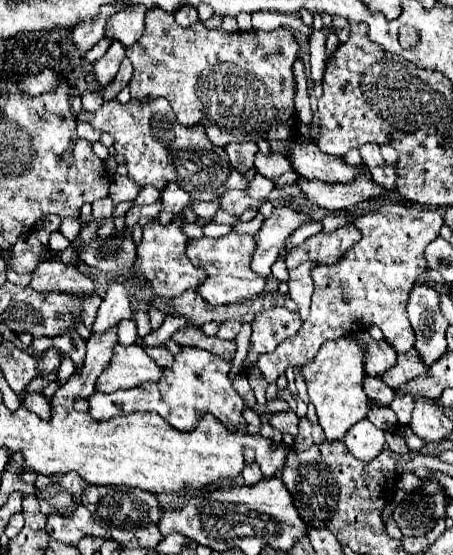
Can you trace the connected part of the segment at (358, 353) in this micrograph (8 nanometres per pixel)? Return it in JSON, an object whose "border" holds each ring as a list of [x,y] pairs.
{"border":[[[341,337],[325,343],[315,355],[315,361],[301,369],[307,383],[309,399],[317,409],[319,425],[323,427],[327,439],[343,439],[347,429],[363,419],[369,411],[371,401],[363,393],[365,355],[367,347],[363,343],[359,343],[355,337]]]}

